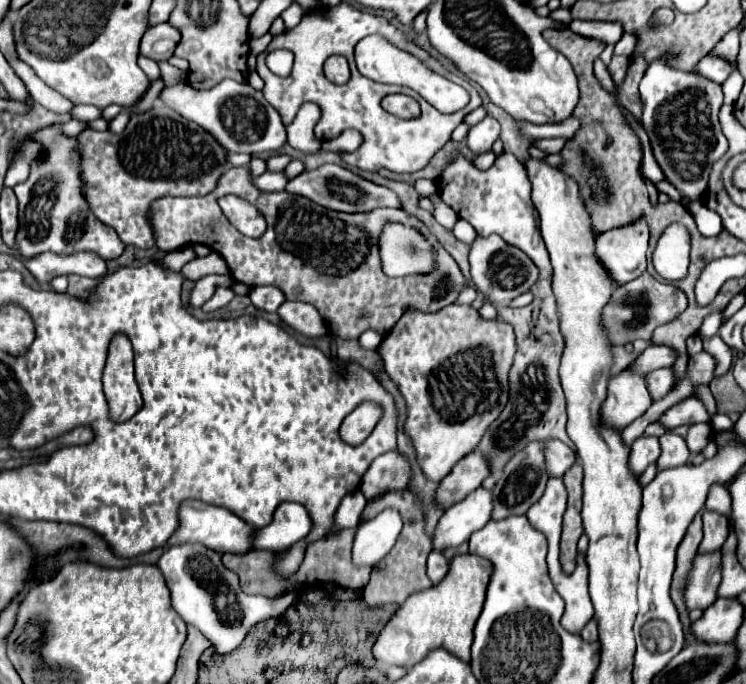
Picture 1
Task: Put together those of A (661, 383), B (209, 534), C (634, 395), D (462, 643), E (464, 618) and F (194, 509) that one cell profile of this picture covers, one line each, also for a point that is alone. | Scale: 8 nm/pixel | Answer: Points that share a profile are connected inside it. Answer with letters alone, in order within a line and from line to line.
A
B F
C
D E

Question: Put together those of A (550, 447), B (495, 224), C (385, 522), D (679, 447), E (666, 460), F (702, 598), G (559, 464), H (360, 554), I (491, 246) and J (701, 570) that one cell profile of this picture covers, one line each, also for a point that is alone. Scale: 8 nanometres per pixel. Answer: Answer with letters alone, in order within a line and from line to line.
A G
B
C H
D E
F J
I

